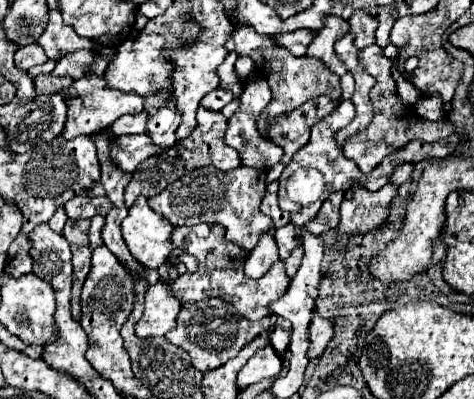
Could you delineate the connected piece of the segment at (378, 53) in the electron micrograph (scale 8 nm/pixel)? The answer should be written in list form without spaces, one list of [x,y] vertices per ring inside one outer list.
[[[371,45],[371,47],[361,49],[359,57],[361,57],[361,65],[365,67],[365,71],[369,71],[377,79],[375,87],[371,89],[371,103],[375,107],[375,115],[373,115],[373,119],[371,119],[371,123],[369,123],[367,129],[359,131],[357,135],[351,135],[345,141],[343,155],[347,159],[355,161],[357,167],[363,173],[373,171],[381,163],[383,157],[395,153],[399,147],[403,147],[405,143],[409,143],[413,139],[421,139],[421,141],[433,143],[433,141],[445,139],[449,133],[453,133],[453,125],[447,119],[441,119],[441,121],[435,121],[435,123],[433,121],[425,121],[411,107],[405,107],[399,101],[399,97],[397,97],[397,83],[391,77],[391,65],[393,65],[393,61],[383,55],[383,49],[379,45]]]

